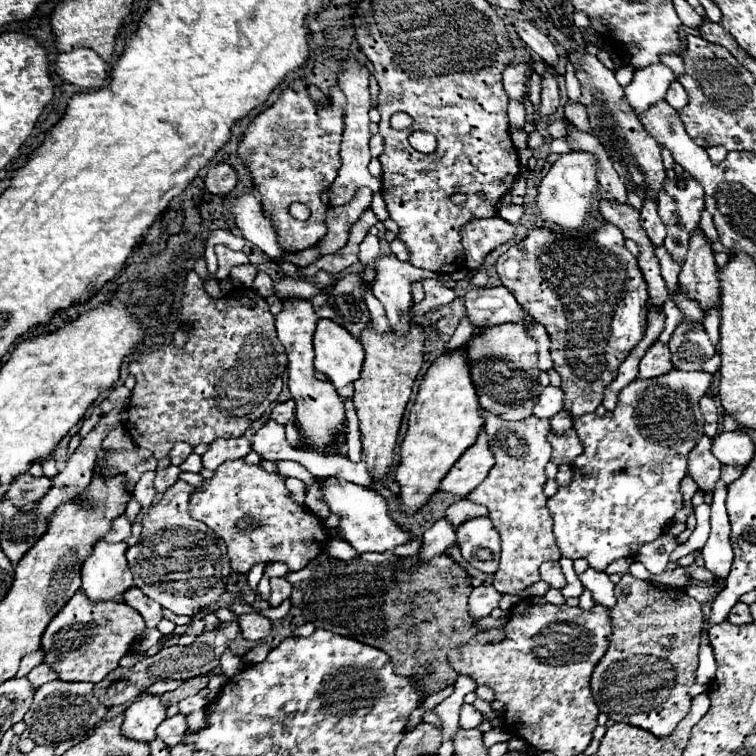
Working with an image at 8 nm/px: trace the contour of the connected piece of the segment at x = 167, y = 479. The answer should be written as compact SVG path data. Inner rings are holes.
M171 465L171 467L167 467L167 469L163 469L163 471L157 471L157 477L155 477L155 489L159 491L159 493L165 493L175 481L177 481L177 477L179 477L179 467L175 467L175 465Z

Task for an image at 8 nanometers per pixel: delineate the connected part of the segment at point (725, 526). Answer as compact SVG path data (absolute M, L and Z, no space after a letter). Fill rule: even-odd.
M719 479L715 485L715 497L713 497L713 505L711 505L711 533L709 533L705 547L701 549L705 567L717 579L727 577L727 573L731 569L731 561L733 561L733 549L729 543L731 527L729 527L729 517L725 511L725 495L727 495L727 487Z

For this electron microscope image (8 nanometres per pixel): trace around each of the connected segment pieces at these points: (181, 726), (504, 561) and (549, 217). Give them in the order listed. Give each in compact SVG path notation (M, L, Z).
M175 715L175 717L167 717L159 727L157 727L157 737L165 741L167 747L173 747L177 745L185 733L187 733L187 721L185 721L185 715Z
M487 411L483 413L483 419L491 453L497 463L487 479L467 497L489 509L489 519L501 535L501 563L495 573L493 587L503 595L523 597L523 591L541 579L541 563L561 559L561 551L553 535L553 517L547 509L547 497L543 493L543 485L547 481L545 465L551 457L551 445L547 443L551 421L527 417L511 423Z
M563 153L553 163L549 173L543 177L539 195L537 195L537 213L539 217L551 225L555 231L571 231L581 233L585 217L589 215L593 193L597 191L595 177L595 157L589 153Z

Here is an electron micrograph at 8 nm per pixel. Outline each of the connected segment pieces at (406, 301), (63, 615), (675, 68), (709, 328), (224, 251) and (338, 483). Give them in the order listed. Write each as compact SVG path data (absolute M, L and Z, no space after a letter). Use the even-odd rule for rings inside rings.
M379 255L375 259L375 279L371 283L375 297L383 303L391 331L403 335L411 319L407 311L413 305L411 299L411 283L425 281L425 279L438 279L441 273L431 273L423 269L415 269L407 261L399 261L395 255Z
M75 593L69 603L65 605L65 609L61 609L51 625L47 627L47 633L43 635L43 651L45 651L45 663L49 663L59 679L63 681L91 681L91 683L99 683L101 679L105 679L107 673L111 673L113 669L117 669L119 659L131 651L133 641L137 639L137 635L145 629L145 621L143 617L131 609L129 605L125 605L123 601L91 601L89 597L85 597L85 593Z
M663 54L660 56L663 64L667 65L677 76L685 72L684 63L681 56Z
M717 307L717 311L711 311L711 313L705 317L703 327L705 327L709 339L713 341L715 349L717 349L717 347L719 347L719 307Z
M215 245L215 253L217 253L217 259L219 259L217 279L227 279L227 277L229 277L229 271L231 271L235 265L245 265L245 263L249 263L247 253L243 253L243 251L233 251L233 249L225 247L225 245Z
M335 477L321 479L317 483L321 487L319 499L325 501L327 507L331 509L331 513L339 517L337 527L327 529L329 537L343 537L343 541L349 543L359 553L363 553L363 551L383 553L383 551L395 549L395 547L411 541L409 531L403 531L395 525L395 521L387 513L387 501L379 493L375 493L373 489L349 483L345 479L335 479Z

